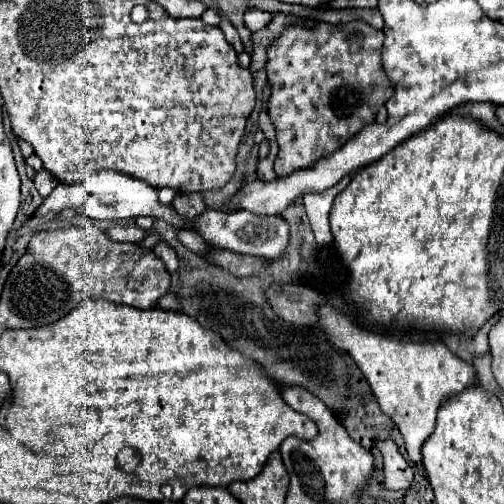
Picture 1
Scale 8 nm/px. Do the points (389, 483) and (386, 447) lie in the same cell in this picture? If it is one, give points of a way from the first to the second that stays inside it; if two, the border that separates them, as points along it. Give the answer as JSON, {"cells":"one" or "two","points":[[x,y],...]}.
{"cells":"one","points":[[389,465]]}

